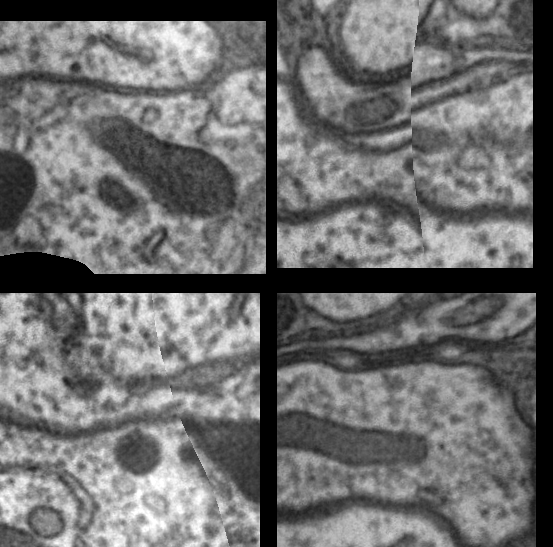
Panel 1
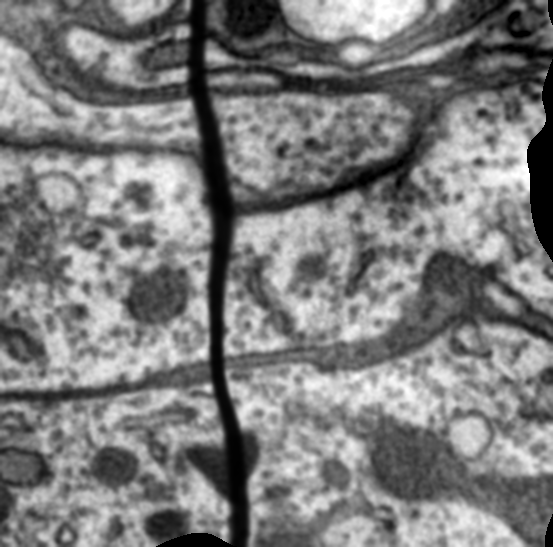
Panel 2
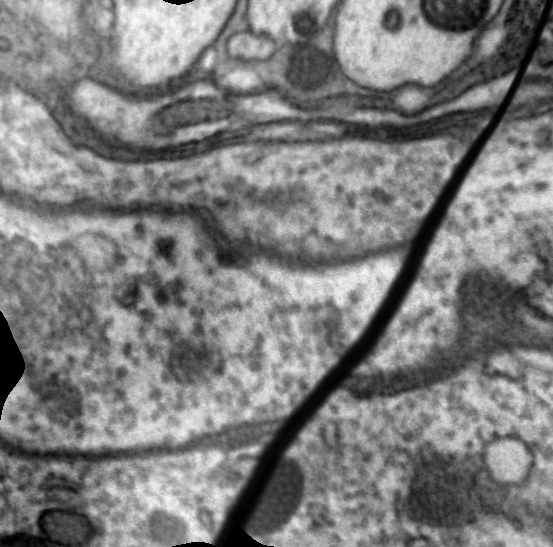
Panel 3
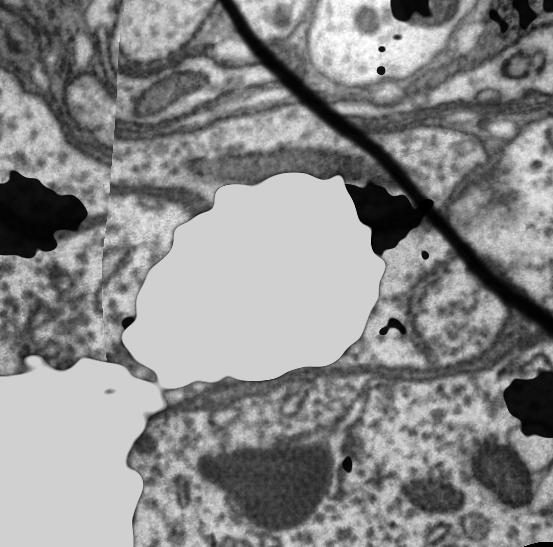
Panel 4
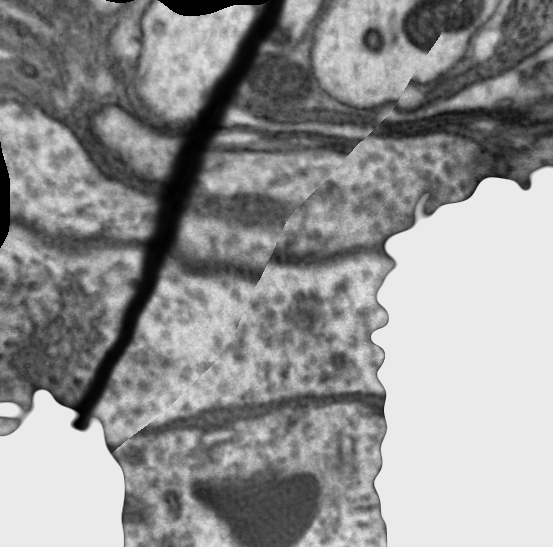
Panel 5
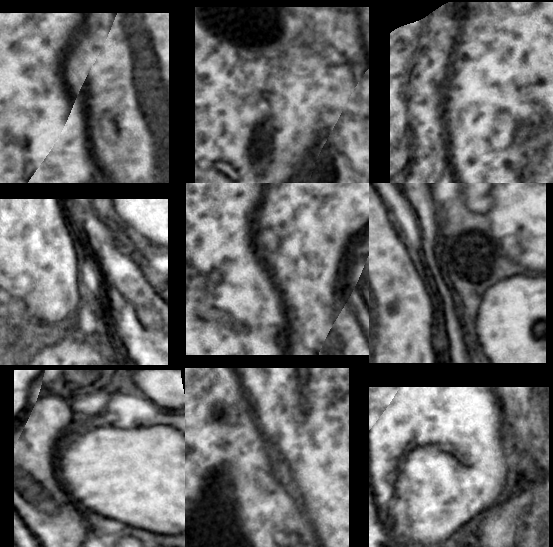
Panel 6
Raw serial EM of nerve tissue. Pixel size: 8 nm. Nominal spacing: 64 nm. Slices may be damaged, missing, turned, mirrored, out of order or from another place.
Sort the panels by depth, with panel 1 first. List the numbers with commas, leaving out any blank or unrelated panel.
1, 6, 4, 5, 3, 2

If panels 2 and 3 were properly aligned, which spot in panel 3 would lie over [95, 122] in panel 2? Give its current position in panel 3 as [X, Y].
[120, 179]

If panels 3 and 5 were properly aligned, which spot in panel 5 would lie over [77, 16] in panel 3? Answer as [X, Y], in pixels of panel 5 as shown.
[104, 44]

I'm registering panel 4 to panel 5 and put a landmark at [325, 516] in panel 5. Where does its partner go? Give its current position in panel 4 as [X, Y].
[335, 491]

